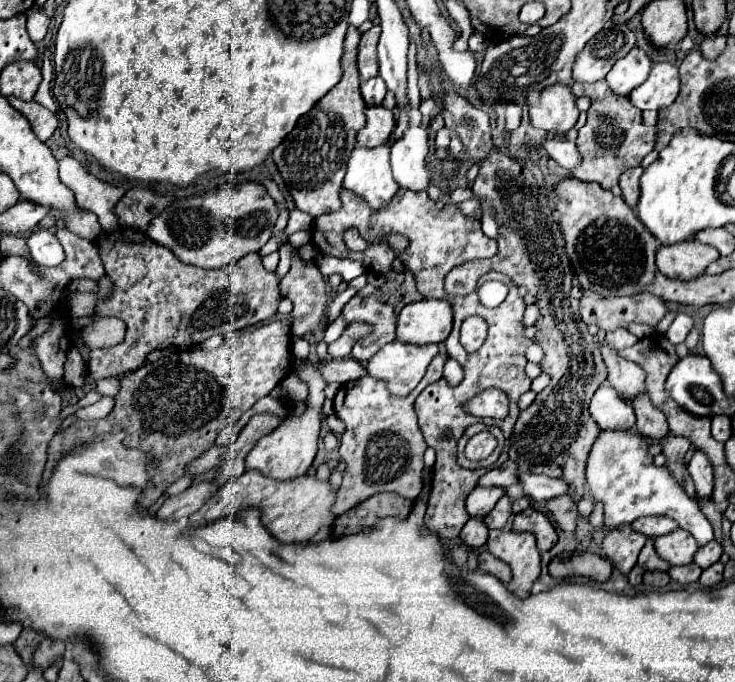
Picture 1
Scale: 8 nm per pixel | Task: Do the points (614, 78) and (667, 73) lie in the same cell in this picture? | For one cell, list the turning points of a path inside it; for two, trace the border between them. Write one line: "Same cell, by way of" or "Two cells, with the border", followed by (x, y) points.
Two cells, with the border (628, 97), (637, 86), (645, 82), (653, 64)

